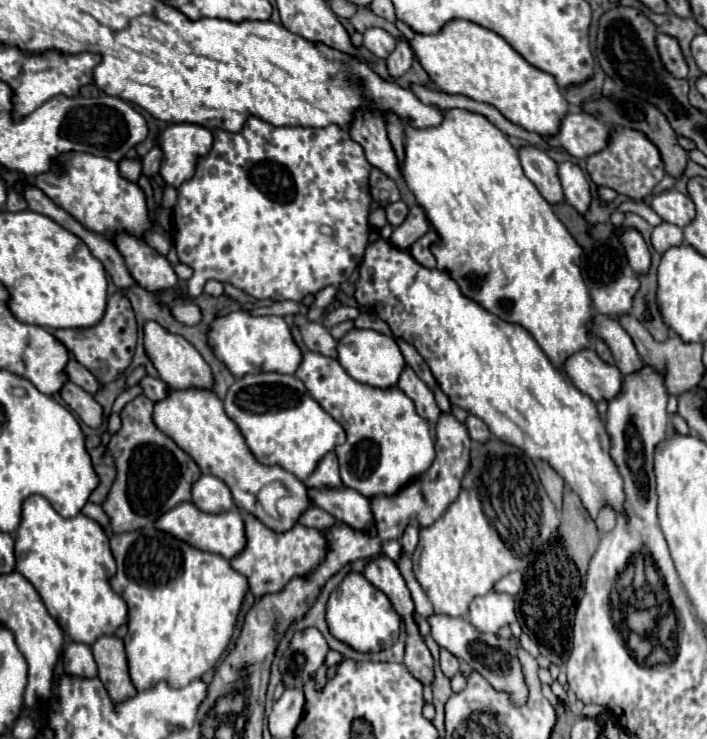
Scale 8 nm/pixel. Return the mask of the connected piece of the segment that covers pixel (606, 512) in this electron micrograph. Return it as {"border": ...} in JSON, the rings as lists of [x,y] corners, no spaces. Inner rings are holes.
{"border":[[[605,505],[601,511],[599,511],[599,517],[597,517],[597,527],[599,527],[599,533],[607,533],[615,527],[615,511],[611,505]]]}

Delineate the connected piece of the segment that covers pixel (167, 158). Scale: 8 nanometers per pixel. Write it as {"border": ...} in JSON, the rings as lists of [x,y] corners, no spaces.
{"border":[[[177,123],[169,125],[159,137],[163,149],[161,177],[167,185],[179,187],[195,175],[197,161],[209,155],[213,147],[213,133],[201,125]]]}

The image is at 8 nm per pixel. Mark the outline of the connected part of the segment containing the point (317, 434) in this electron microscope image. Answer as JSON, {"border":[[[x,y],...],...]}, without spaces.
{"border":[[[245,375],[229,387],[223,403],[225,413],[241,429],[251,453],[265,465],[281,465],[301,481],[313,473],[313,467],[329,451],[347,439],[343,427],[309,395],[295,375]]]}

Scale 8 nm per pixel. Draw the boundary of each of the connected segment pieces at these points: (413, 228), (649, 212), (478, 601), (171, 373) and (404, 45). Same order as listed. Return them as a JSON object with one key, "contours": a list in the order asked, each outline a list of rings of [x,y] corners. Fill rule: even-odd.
{"contours":[[[[413,205],[411,211],[409,211],[409,217],[405,219],[405,223],[399,225],[399,227],[395,227],[395,231],[391,235],[391,243],[407,249],[419,237],[423,237],[429,229],[431,229],[431,223],[429,223],[423,207],[421,205]]],[[[632,200],[623,202],[617,208],[617,211],[628,213],[634,212],[643,217],[653,227],[659,225],[663,220],[644,202],[635,202]]],[[[489,591],[483,597],[475,597],[469,609],[469,621],[485,633],[497,633],[503,625],[515,623],[517,613],[513,595]]],[[[147,321],[143,331],[145,331],[145,351],[147,351],[149,359],[153,361],[155,369],[159,371],[159,377],[171,389],[177,389],[177,391],[181,391],[181,389],[211,389],[213,391],[213,387],[215,387],[213,371],[207,365],[207,361],[199,355],[199,351],[187,339],[165,331],[155,321]]],[[[397,39],[395,51],[387,57],[387,67],[393,79],[399,79],[413,65],[413,51],[405,39]]]]}

